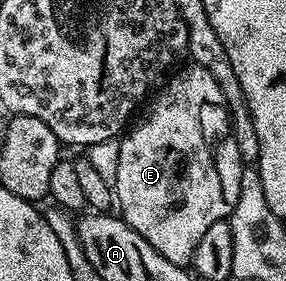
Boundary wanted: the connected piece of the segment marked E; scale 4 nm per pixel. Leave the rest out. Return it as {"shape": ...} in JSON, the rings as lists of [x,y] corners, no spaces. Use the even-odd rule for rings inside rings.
{"shape":[[[192,63],[190,67],[177,73],[164,86],[163,93],[151,104],[151,113],[118,141],[117,178],[113,182],[113,196],[124,222],[137,230],[149,246],[169,258],[169,262],[181,265],[194,257],[201,234],[205,234],[213,222],[230,217],[237,206],[245,167],[231,133],[231,115],[227,112],[227,99],[221,94],[221,86],[217,86],[213,74],[200,64]]]}

